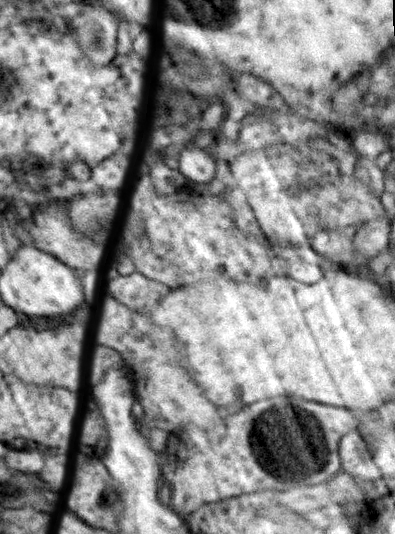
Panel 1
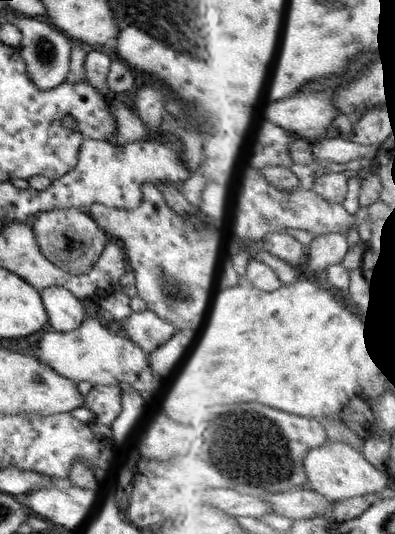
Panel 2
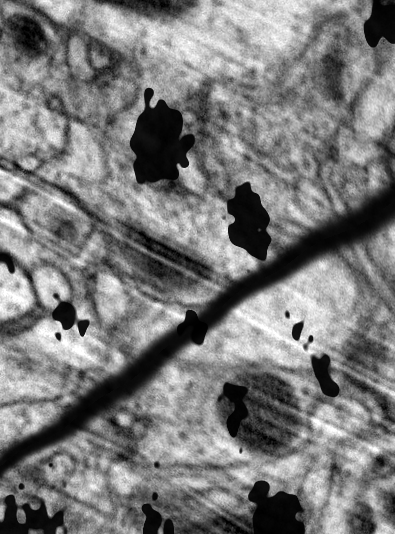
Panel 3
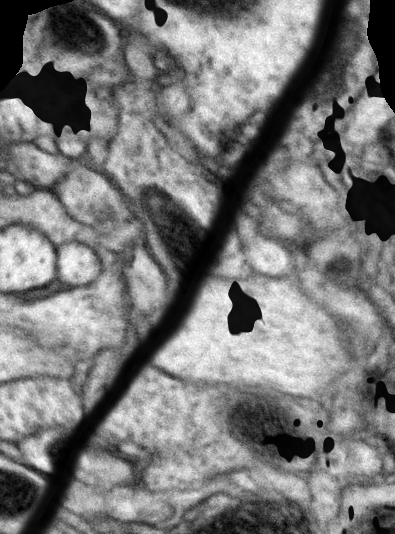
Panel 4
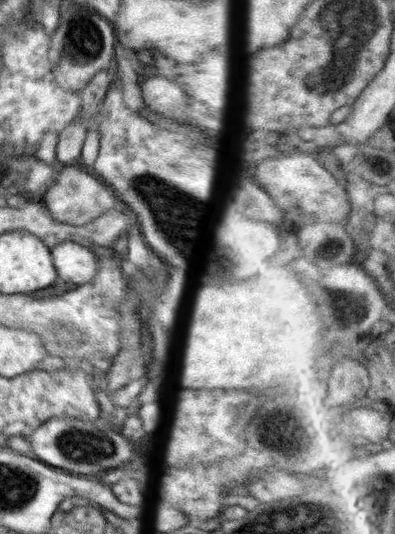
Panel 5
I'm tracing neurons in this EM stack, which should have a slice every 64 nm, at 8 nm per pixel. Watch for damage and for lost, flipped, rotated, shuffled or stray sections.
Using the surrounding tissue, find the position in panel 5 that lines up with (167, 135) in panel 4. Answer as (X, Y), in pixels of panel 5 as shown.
(154, 123)

